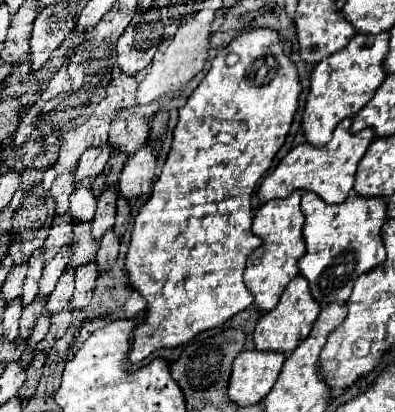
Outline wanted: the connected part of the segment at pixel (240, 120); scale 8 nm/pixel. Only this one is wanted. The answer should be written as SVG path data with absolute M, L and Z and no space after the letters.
M256 27L256 29L242 29L232 41L230 45L226 45L214 59L212 59L212 67L206 73L206 77L200 81L200 85L192 91L192 95L188 97L186 105L180 109L180 117L178 117L178 125L174 127L174 141L172 141L172 149L168 153L168 159L162 167L162 173L158 177L158 181L154 183L152 189L152 197L148 199L148 203L142 207L142 211L138 213L136 221L134 221L134 229L132 229L132 237L130 237L130 249L126 255L126 269L128 269L128 279L130 285L140 291L140 295L148 301L148 313L146 313L146 321L144 325L138 325L134 329L134 339L132 339L132 351L130 351L130 363L138 363L142 359L146 359L152 351L162 349L162 347L178 347L182 343L188 343L196 333L212 329L222 325L224 321L228 321L230 317L234 317L238 311L246 309L248 305L254 303L254 295L248 291L246 283L244 283L244 267L248 257L262 245L262 239L256 237L256 233L252 231L252 195L256 191L258 181L264 177L264 173L270 169L274 155L278 153L278 149L284 145L284 139L290 131L294 113L298 109L298 97L302 93L302 85L300 85L300 77L298 77L298 69L292 63L290 55L286 55L282 43L286 39L282 39L282 35L276 29L268 29L268 27Z

